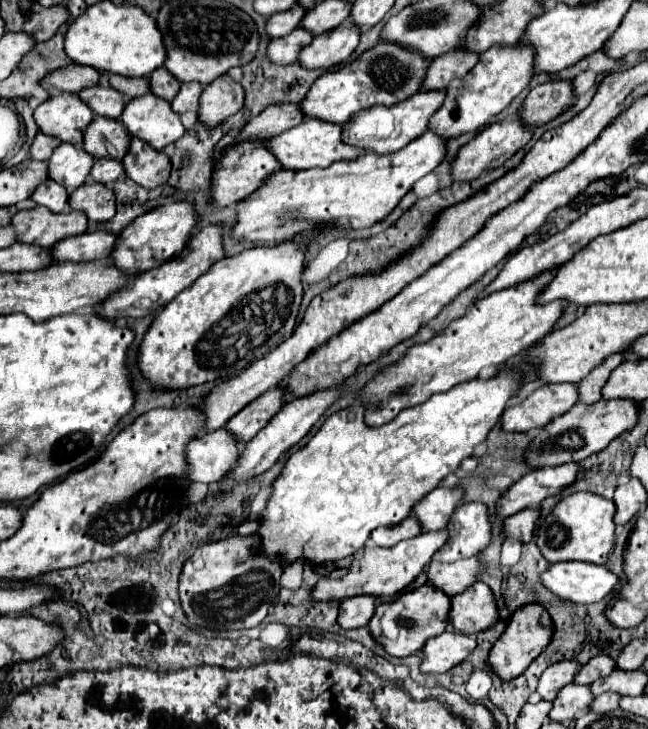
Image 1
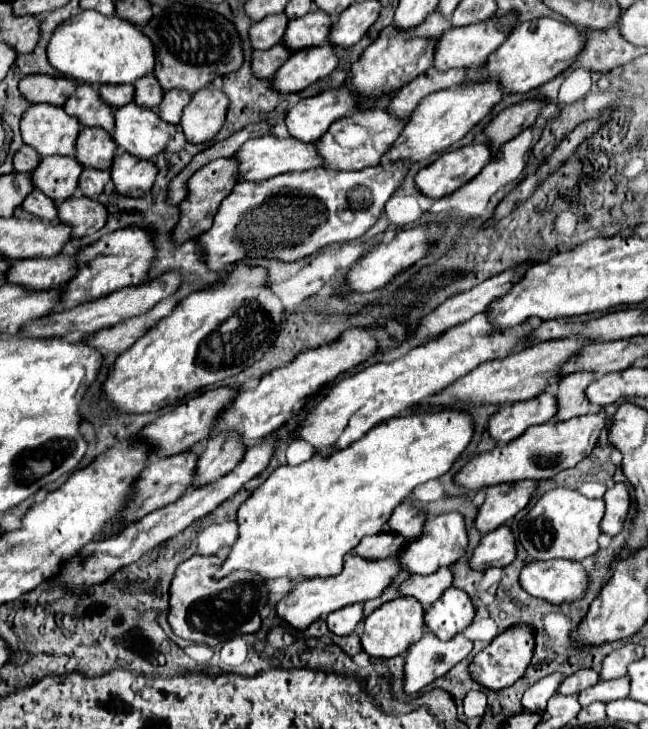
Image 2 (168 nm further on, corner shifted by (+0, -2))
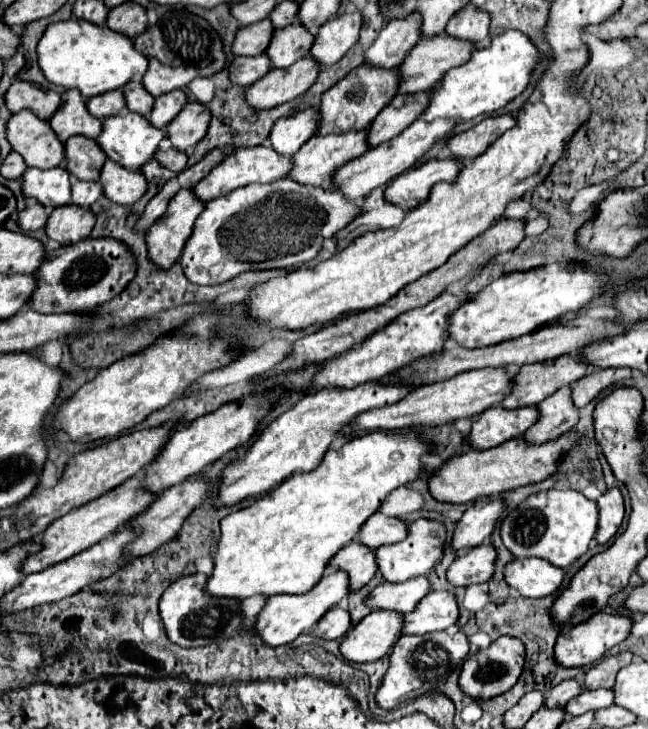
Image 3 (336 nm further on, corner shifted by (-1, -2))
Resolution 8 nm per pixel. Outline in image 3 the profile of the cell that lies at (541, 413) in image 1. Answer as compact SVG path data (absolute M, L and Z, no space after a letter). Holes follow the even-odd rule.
M490 407L478 419L472 421L470 443L474 449L490 449L508 439L522 437L534 423L540 419L538 407L520 407L520 409L504 409Z

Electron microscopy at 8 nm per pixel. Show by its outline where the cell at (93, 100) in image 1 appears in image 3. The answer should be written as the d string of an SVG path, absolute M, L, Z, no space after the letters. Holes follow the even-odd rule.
M68 89L62 95L62 103L56 115L52 115L50 125L64 141L72 135L84 135L84 137L96 139L102 131L102 121L90 115L86 107L86 99L76 89Z

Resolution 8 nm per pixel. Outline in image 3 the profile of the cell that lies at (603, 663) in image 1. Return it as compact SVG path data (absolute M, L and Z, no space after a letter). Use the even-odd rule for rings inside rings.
M568 679L562 681L560 685L556 685L550 693L546 693L546 707L566 707L566 703L570 699L574 699L576 695L580 695L584 691L584 687L576 681L576 679Z

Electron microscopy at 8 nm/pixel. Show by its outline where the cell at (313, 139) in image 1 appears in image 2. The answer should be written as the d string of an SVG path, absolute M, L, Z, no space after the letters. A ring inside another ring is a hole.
M259 137L259 139L249 139L235 155L233 159L239 163L239 181L265 181L281 173L293 173L293 171L307 171L307 169L317 169L321 165L315 145L313 143L303 143L299 139L287 137L287 139L275 139L275 137Z

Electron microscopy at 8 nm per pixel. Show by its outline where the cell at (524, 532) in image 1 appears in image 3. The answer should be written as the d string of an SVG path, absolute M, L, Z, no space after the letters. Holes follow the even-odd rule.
M488 541L484 545L464 551L448 569L448 581L452 585L472 585L488 581L494 575L496 547Z

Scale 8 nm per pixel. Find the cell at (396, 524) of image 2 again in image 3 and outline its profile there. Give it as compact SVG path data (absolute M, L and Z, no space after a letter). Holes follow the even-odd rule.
M382 513L372 515L368 523L364 523L360 531L360 543L368 547L382 547L396 541L402 541L408 535L408 525L396 517L388 517Z

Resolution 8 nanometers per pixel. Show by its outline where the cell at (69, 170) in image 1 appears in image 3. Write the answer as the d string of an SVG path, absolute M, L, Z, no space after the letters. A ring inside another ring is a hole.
M30 167L22 175L22 195L32 197L42 203L46 209L54 209L60 205L68 205L72 191L70 191L70 173L66 167L52 167L52 169L38 169Z

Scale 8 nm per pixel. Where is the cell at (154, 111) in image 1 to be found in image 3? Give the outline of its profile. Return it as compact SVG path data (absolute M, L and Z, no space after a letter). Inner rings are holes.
M122 111L118 115L104 119L102 133L96 139L96 143L104 149L108 159L122 163L128 169L140 169L146 161L150 161L154 157L162 139L164 139L164 131L154 127L144 115L138 115L134 111Z

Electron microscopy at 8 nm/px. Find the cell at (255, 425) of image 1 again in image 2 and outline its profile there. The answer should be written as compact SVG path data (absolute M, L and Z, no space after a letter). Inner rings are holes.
M213 433L207 441L207 449L203 455L199 455L191 485L199 489L221 479L231 469L235 469L235 465L243 459L243 453L245 445L241 439L235 439L235 435L231 437L231 433Z

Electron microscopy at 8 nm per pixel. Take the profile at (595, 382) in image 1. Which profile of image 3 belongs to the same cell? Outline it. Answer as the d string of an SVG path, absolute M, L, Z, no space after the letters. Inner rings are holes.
M562 387L554 395L546 397L540 405L540 419L536 425L532 425L524 439L530 443L542 443L552 441L560 437L562 433L570 431L578 423L578 411L572 401L572 389Z

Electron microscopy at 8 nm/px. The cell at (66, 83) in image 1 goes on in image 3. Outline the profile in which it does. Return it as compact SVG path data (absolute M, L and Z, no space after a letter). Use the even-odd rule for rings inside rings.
M16 81L8 89L6 103L12 113L30 109L40 119L50 119L58 107L58 95L52 95L52 93L40 89L36 83Z

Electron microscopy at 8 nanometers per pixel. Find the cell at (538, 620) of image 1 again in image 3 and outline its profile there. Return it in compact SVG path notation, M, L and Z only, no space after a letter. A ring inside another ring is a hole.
M498 637L488 649L478 651L476 655L472 655L464 661L462 673L460 673L460 687L466 695L470 695L474 699L490 699L490 697L502 695L504 691L508 691L516 685L516 679L522 673L524 661L526 661L526 647L520 639Z

